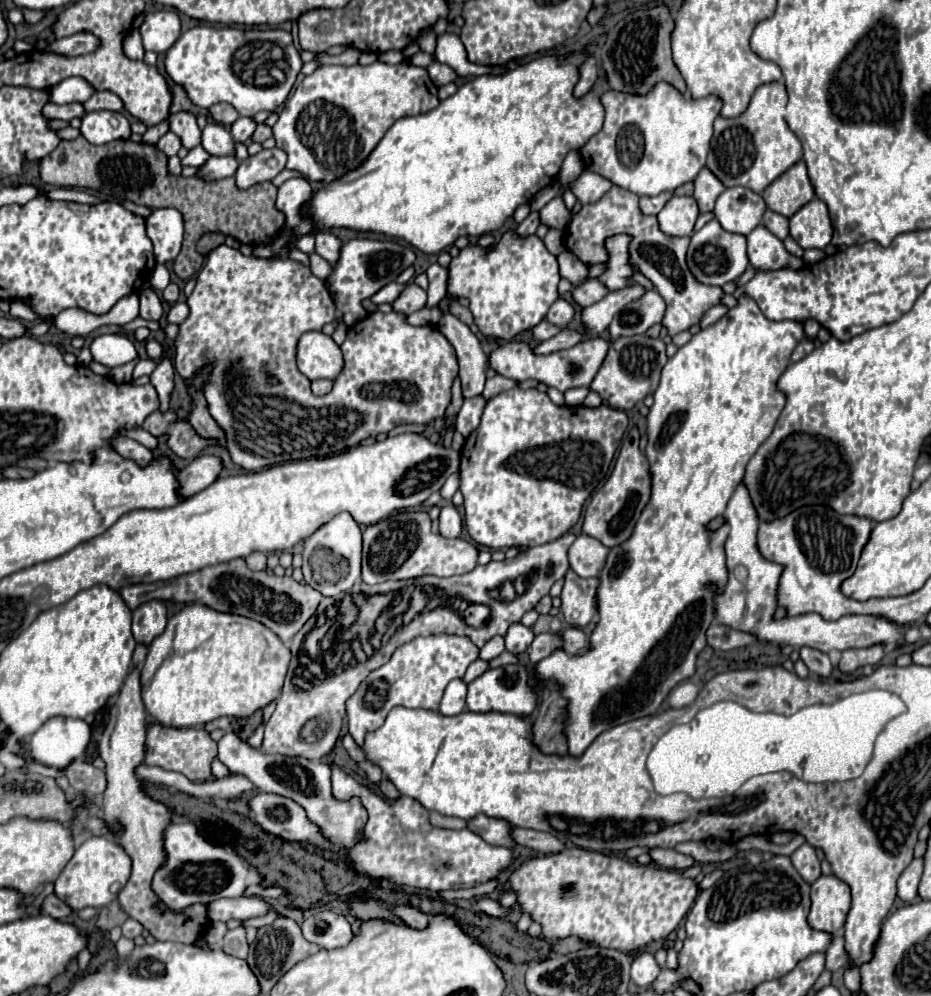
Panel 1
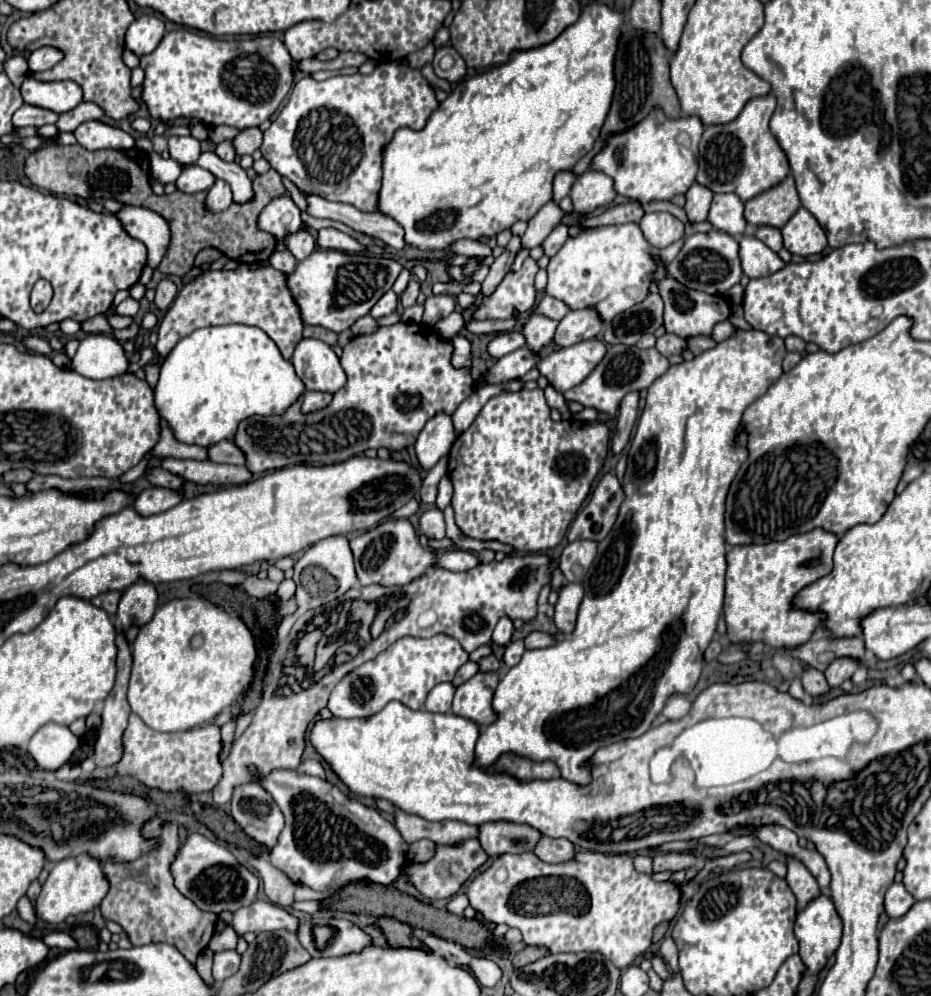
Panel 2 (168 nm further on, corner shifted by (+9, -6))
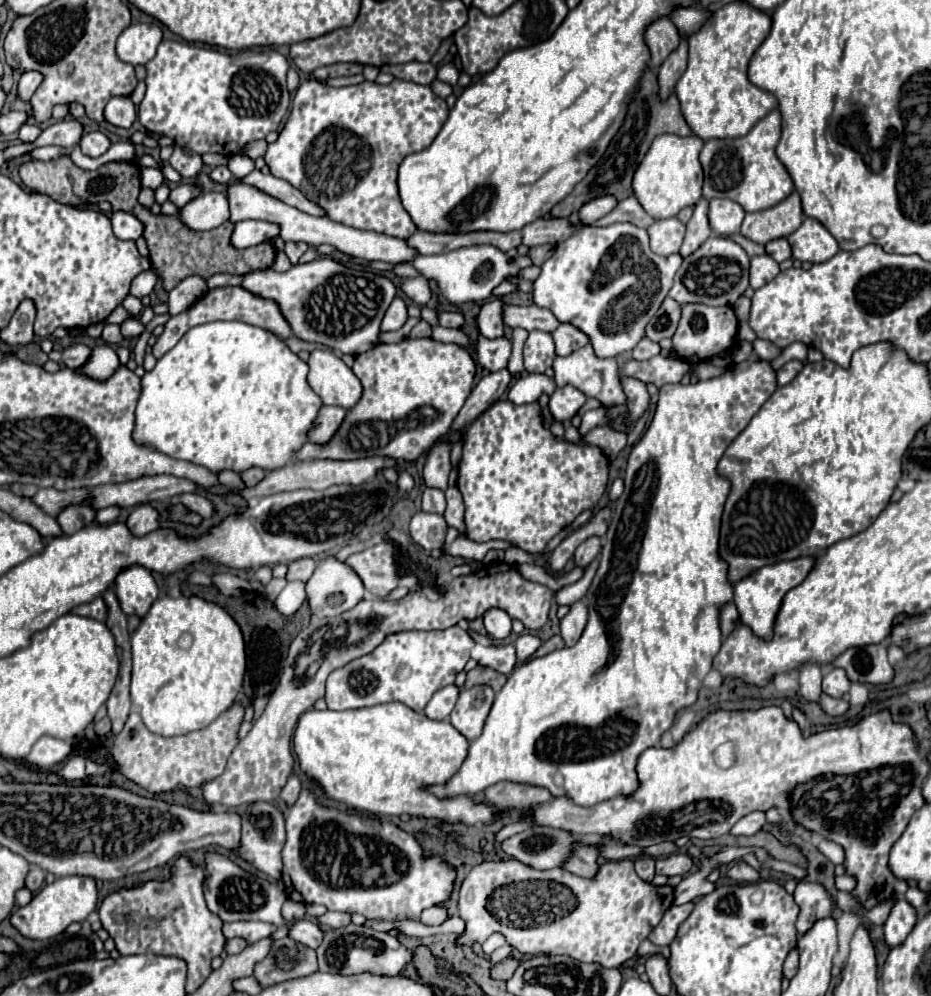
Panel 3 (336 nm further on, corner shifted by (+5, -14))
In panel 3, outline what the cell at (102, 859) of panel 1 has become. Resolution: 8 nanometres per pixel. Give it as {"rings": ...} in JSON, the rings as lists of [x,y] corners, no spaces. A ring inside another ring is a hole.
{"rings":[[[65,876],[57,878],[53,884],[45,884],[37,896],[23,908],[17,908],[11,914],[11,924],[27,938],[33,940],[45,940],[53,938],[73,922],[83,922],[99,902],[99,890],[95,884],[95,878],[91,876]]]}

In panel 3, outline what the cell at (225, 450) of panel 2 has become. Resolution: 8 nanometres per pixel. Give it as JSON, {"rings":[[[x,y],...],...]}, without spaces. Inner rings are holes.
{"rings":[[[247,468],[247,470],[243,470],[239,476],[241,476],[241,480],[247,484],[247,486],[253,486],[255,482],[259,482],[261,478],[263,478],[263,470],[261,468]]]}

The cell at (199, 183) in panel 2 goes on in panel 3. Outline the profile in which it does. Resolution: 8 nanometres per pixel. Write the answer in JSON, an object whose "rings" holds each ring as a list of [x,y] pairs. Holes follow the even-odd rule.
{"rings":[[[181,182],[177,184],[173,190],[171,190],[171,196],[169,200],[177,206],[177,208],[183,208],[185,204],[189,204],[193,198],[197,198],[199,194],[203,192],[203,188],[195,182]]]}

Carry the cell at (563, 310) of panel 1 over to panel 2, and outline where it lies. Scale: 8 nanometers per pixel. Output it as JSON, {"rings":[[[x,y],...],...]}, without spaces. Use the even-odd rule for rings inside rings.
{"rings":[[[531,316],[523,326],[523,336],[527,338],[525,348],[529,348],[533,354],[541,354],[541,350],[553,342],[555,328],[555,320],[545,316]]]}

